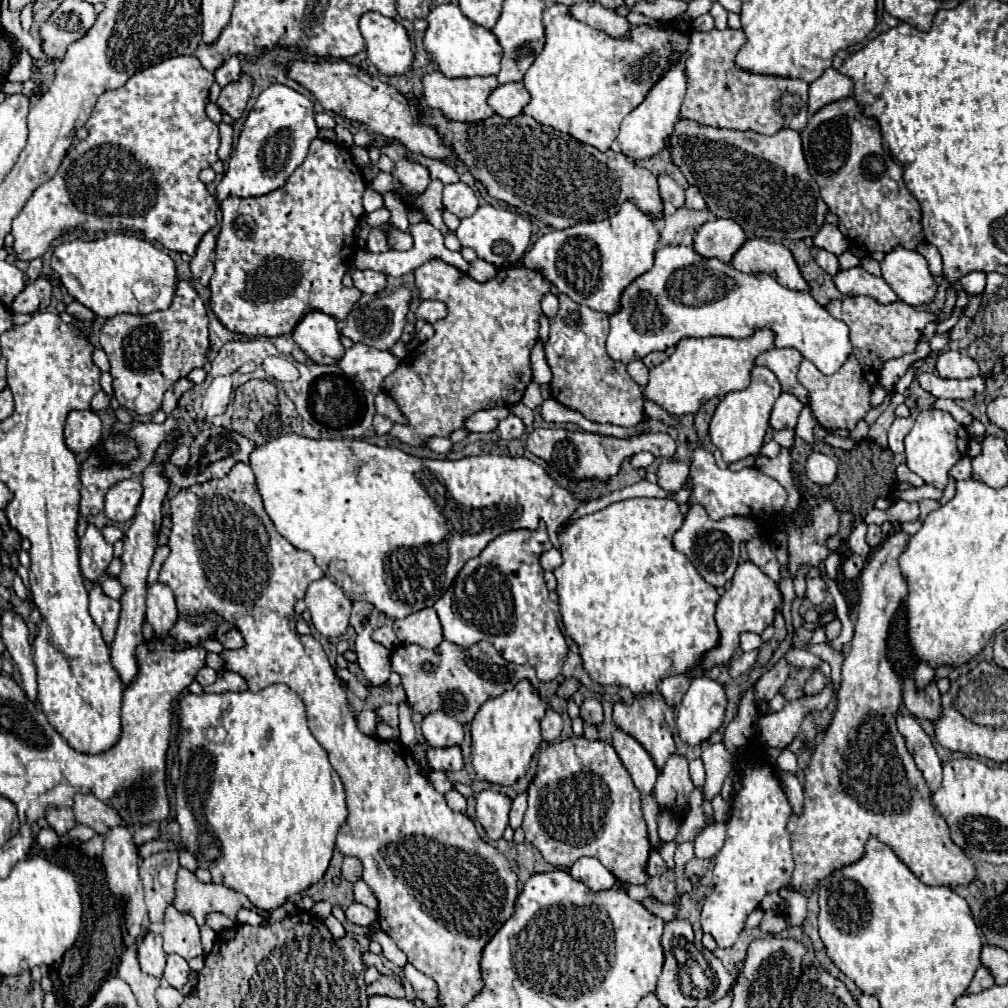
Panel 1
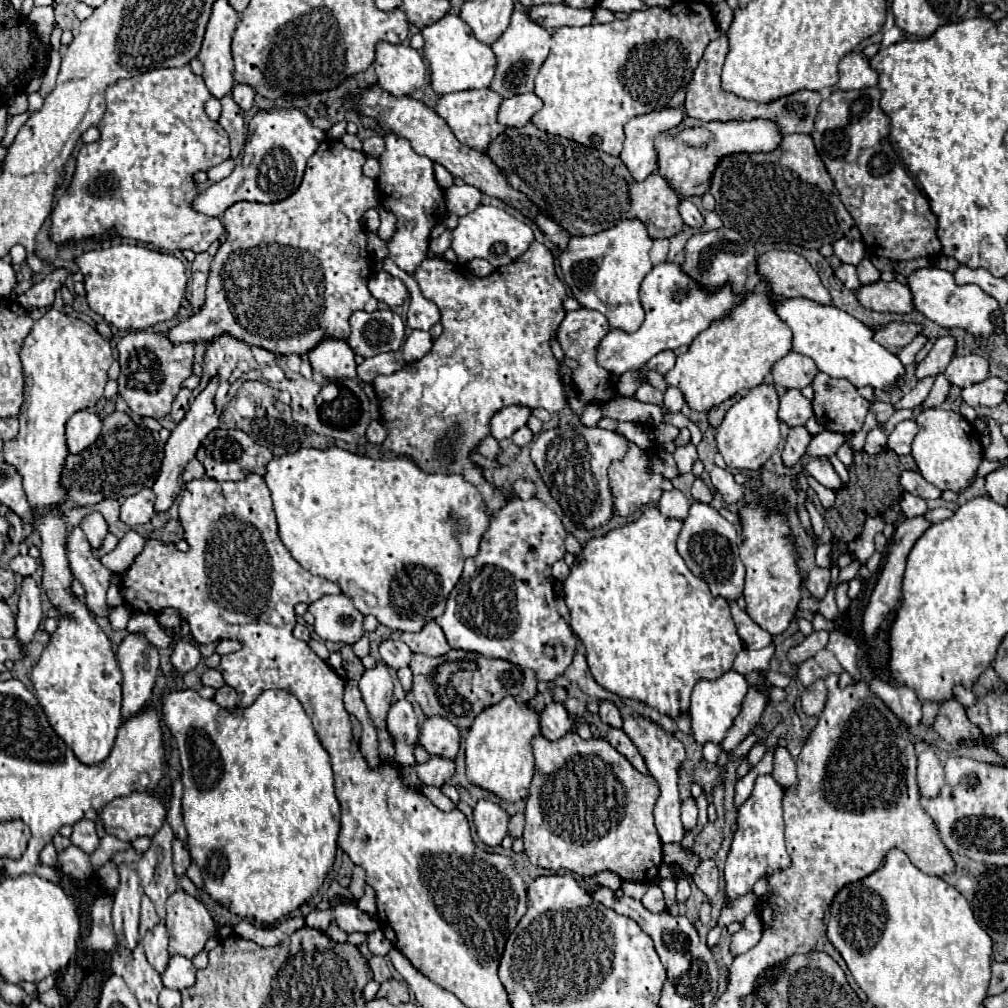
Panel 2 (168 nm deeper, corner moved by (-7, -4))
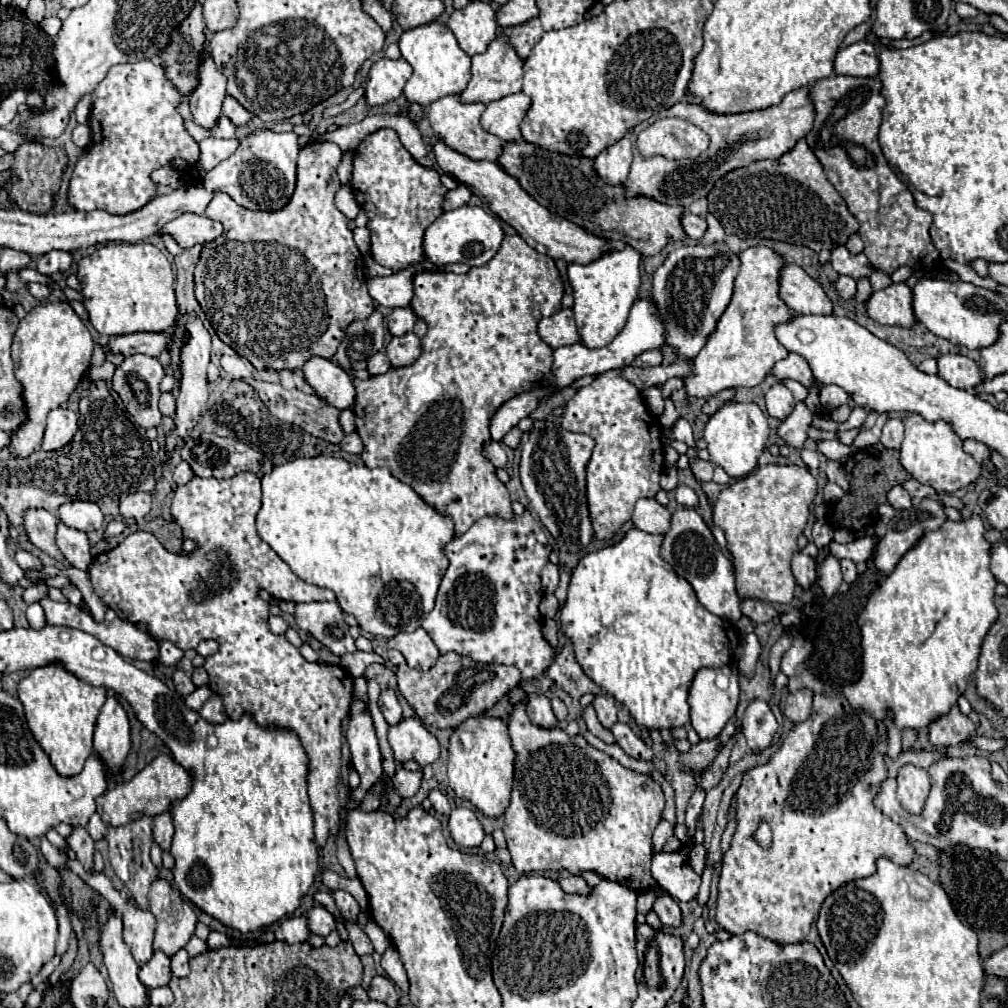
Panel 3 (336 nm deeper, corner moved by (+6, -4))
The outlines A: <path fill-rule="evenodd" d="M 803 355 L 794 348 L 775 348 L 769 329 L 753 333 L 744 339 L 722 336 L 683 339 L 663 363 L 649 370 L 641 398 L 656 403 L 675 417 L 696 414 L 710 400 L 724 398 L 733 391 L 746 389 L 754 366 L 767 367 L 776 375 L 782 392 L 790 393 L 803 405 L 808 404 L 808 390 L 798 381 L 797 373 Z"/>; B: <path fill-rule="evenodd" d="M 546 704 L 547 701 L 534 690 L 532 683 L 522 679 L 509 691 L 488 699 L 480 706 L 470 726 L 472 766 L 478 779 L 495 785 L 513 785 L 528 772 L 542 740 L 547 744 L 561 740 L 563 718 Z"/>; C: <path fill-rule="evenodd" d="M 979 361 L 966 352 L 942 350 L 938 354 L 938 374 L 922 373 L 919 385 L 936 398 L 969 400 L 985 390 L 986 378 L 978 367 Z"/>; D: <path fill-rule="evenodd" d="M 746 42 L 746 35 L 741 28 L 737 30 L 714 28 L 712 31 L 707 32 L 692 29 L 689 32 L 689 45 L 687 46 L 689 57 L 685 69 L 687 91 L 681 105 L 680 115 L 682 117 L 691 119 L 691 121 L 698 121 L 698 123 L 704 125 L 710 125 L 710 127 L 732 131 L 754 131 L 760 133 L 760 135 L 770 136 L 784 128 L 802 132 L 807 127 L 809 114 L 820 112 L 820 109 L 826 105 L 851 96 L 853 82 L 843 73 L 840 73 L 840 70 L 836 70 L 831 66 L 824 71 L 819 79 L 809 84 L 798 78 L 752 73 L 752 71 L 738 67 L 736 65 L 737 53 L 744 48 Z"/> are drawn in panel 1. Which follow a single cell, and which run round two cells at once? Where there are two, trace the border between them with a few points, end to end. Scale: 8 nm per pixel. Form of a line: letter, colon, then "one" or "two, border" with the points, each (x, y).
A: two, border (774, 348), (764, 350), (754, 360), (755, 365)
B: two, border (548, 708), (545, 710), (539, 723), (540, 736), (543, 739)
C: two, border (938, 373), (946, 378), (959, 379), (981, 374)
D: two, border (809, 84), (808, 99), (808, 114)

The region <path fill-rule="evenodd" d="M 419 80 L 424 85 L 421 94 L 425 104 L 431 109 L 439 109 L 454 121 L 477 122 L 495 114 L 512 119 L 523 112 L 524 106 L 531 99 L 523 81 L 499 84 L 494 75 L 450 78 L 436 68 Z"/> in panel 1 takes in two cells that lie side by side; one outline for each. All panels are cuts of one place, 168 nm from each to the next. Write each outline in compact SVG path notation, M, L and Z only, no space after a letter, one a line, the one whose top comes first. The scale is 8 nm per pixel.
M436 68L424 77L420 77L419 80L424 85L424 91L421 91L421 94L425 104L431 109L439 109L449 119L477 122L495 115L494 110L487 103L488 96L499 85L499 81L494 75L450 78Z
M523 81L499 84L488 96L487 103L495 114L505 119L512 119L523 112L524 106L530 101L530 93Z

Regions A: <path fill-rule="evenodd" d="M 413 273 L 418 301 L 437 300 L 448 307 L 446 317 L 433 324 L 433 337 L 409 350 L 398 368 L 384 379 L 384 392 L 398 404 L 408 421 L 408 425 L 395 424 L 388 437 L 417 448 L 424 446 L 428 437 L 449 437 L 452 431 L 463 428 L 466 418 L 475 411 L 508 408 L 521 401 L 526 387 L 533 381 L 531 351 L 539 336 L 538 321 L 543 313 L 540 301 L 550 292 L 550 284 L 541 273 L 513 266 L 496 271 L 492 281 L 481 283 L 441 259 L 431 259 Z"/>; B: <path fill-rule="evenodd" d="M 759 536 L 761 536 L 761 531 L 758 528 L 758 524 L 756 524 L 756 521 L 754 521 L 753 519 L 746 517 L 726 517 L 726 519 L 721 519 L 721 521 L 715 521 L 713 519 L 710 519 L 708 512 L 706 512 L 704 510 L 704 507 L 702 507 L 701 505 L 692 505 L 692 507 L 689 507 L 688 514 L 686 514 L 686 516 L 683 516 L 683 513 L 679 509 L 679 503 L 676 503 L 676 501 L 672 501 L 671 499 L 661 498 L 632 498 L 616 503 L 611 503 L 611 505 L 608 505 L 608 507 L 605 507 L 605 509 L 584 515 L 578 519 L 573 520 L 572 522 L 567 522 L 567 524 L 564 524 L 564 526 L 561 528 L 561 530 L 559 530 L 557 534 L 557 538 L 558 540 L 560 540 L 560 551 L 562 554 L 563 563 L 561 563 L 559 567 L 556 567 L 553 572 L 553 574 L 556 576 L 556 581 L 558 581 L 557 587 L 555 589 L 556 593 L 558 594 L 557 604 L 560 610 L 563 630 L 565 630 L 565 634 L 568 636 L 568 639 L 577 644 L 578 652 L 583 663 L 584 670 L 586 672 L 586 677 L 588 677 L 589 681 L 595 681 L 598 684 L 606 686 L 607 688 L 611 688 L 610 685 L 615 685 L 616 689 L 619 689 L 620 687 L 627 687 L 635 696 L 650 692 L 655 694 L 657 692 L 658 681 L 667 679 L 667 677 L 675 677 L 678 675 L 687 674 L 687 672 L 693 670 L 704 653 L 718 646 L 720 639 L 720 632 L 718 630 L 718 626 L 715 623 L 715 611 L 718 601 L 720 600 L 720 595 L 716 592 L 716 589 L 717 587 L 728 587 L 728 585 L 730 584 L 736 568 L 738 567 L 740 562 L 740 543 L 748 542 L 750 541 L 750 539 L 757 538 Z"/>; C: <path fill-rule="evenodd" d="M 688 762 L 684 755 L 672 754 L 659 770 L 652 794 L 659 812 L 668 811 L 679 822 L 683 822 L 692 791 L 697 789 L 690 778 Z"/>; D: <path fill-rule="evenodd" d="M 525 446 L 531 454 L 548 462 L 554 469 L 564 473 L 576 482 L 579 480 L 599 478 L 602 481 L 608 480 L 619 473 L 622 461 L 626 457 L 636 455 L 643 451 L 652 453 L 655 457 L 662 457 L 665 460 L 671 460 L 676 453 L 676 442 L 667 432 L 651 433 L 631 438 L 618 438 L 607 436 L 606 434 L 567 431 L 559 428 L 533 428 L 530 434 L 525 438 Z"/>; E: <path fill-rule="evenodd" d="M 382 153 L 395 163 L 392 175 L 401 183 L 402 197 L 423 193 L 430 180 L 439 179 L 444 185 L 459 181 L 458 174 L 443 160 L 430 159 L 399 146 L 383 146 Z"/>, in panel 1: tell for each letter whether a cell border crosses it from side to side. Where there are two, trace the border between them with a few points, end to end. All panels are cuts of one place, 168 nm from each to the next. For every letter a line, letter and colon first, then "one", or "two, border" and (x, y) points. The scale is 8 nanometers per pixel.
A: one
B: two, border (685, 516), (672, 536), (673, 546), (691, 562), (709, 584), (716, 588)
C: one
D: one
E: two, border (406, 150), (405, 155), (412, 162), (421, 164), (431, 179)

